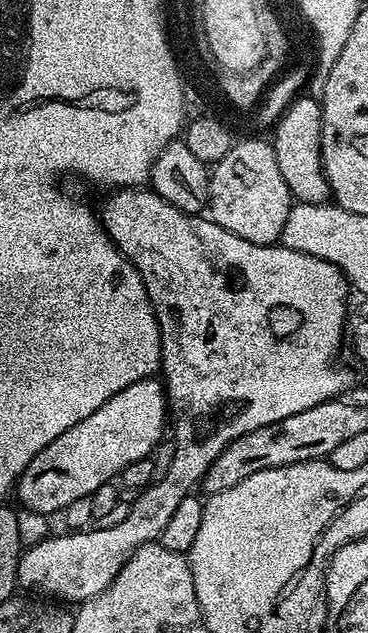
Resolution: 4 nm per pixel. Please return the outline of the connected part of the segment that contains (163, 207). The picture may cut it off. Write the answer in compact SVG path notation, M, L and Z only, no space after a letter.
M120 187L104 201L104 210L99 210L100 223L104 227L108 238L115 243L116 249L135 267L142 283L146 287L146 295L150 299L152 309L156 313L156 322L160 328L160 368L164 382L164 392L168 394L168 411L170 414L170 437L176 440L176 450L172 453L172 462L168 465L168 470L155 483L146 489L141 489L135 494L136 502L128 509L128 514L121 519L117 525L108 525L105 529L89 527L83 531L64 531L61 537L49 535L36 545L29 545L21 552L18 563L18 575L16 584L21 590L32 595L43 595L48 599L55 599L60 603L79 603L88 601L94 595L98 595L106 589L109 583L118 575L118 571L132 556L133 551L143 545L151 545L157 540L166 527L170 515L174 515L178 503L186 499L201 484L214 459L222 455L222 451L234 439L246 435L250 431L258 431L270 423L278 423L278 419L286 419L286 415L298 415L298 411L306 411L310 407L318 407L318 403L326 403L339 398L348 389L352 377L343 369L336 365L336 356L340 353L340 344L346 341L346 322L350 316L350 304L348 305L348 293L350 285L340 268L331 265L329 261L318 259L314 255L306 255L302 251L288 249L282 244L259 245L250 243L246 239L238 239L226 227L222 227L217 221L209 219L204 215L187 213L162 199L157 193L153 193L148 187Z

